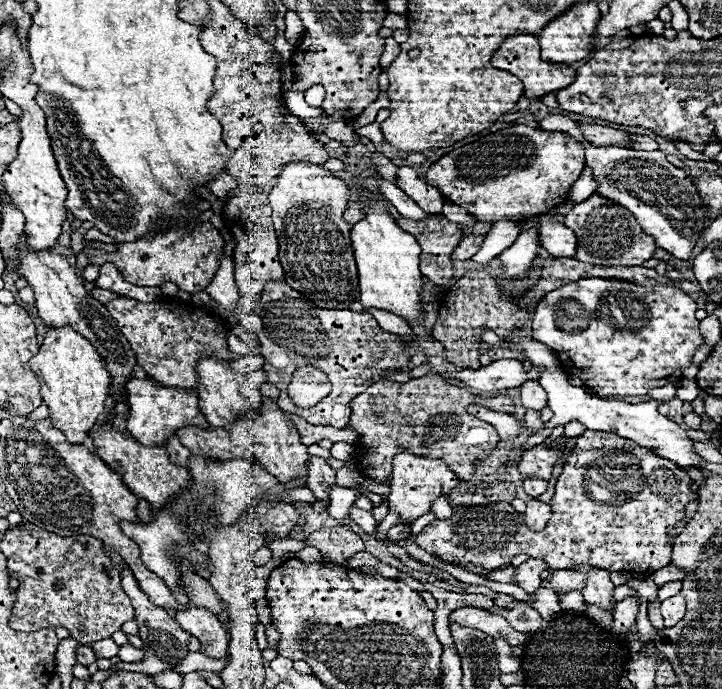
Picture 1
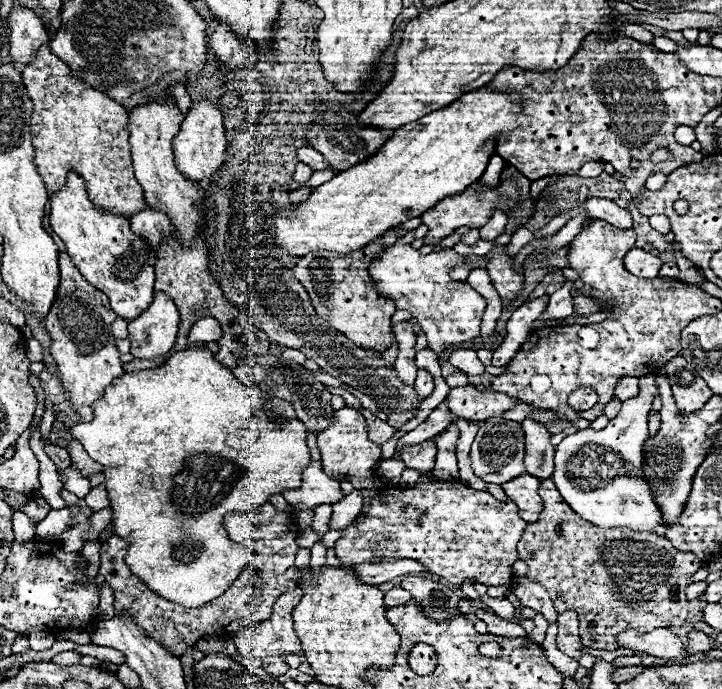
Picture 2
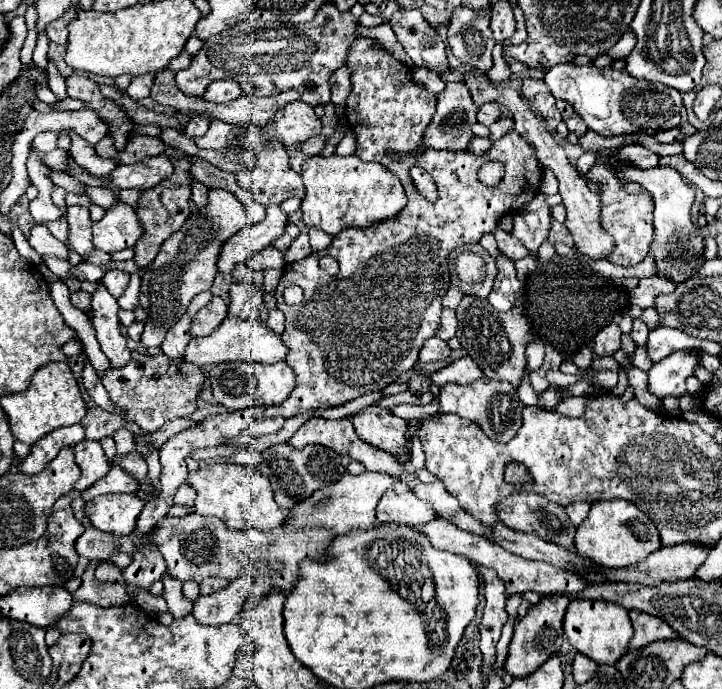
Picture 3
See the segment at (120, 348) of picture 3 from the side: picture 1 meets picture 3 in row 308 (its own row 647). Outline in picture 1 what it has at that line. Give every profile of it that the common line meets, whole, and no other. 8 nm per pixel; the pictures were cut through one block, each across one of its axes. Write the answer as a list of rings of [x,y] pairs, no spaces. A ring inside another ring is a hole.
[[[106,638],[100,642],[92,642],[92,650],[96,658],[112,658],[118,654],[118,644],[112,638]]]

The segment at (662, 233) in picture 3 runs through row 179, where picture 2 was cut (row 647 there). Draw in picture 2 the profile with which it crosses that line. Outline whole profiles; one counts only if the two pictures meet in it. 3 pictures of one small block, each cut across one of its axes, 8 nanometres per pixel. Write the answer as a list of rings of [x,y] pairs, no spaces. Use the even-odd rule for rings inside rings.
[[[668,628],[652,630],[650,634],[642,634],[638,630],[624,630],[616,634],[616,644],[620,648],[628,648],[634,652],[646,652],[650,656],[662,658],[662,660],[682,660],[686,658],[686,650],[676,634],[672,634]]]

